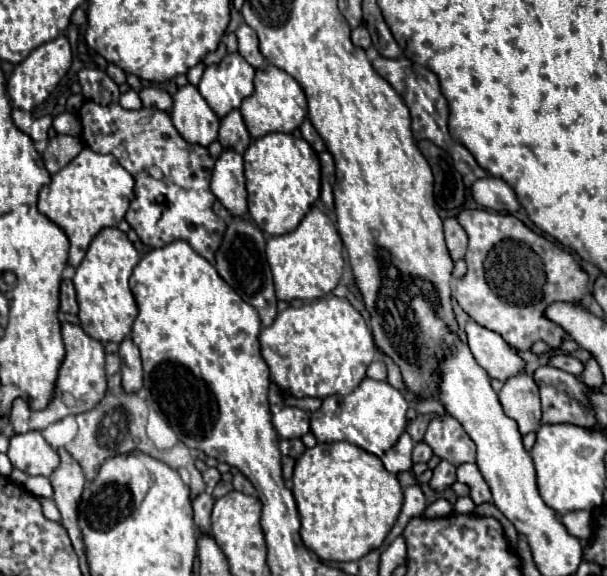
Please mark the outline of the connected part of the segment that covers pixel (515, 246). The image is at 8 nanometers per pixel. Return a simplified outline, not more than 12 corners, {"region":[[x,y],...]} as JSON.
{"region":[[463,210],[455,300],[517,352],[589,306],[587,274],[513,214]]}

